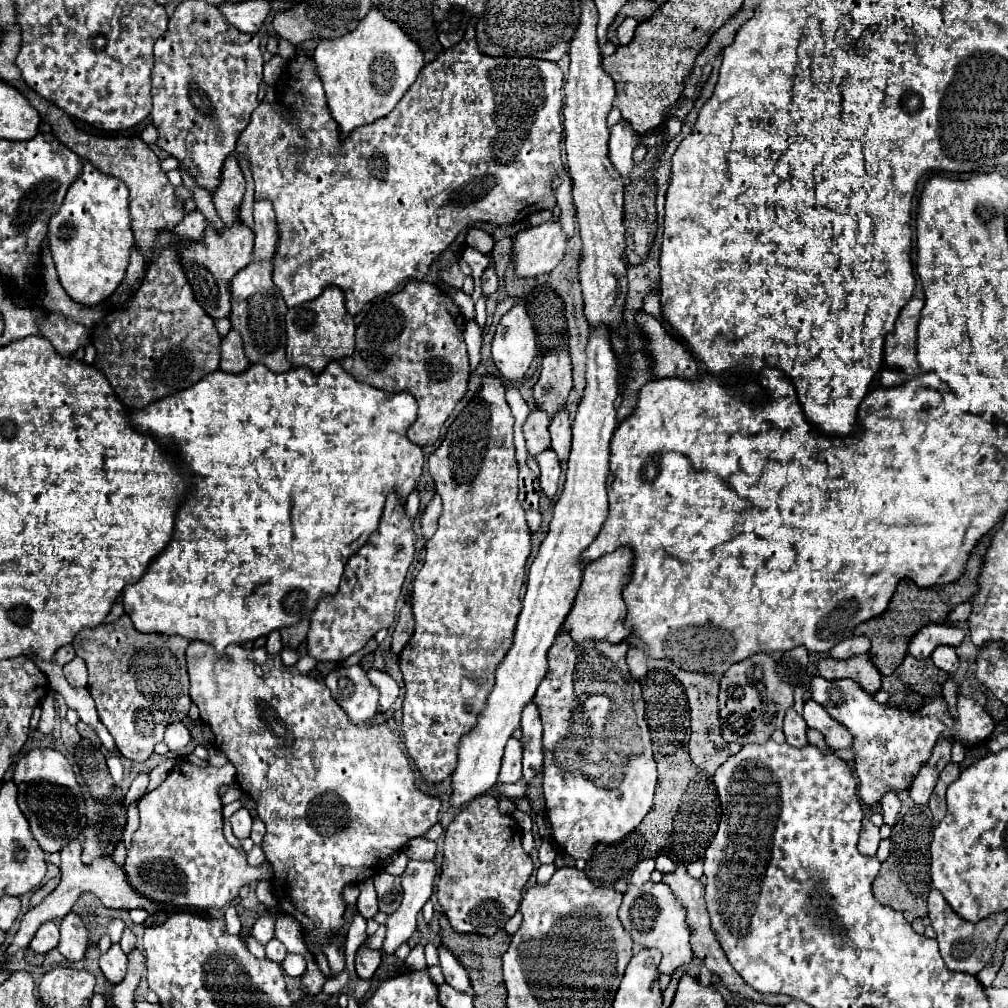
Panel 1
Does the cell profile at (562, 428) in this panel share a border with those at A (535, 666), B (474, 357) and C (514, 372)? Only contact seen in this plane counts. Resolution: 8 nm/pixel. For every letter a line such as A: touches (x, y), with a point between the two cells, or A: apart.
A: touches (571, 439)
B: apart
C: apart

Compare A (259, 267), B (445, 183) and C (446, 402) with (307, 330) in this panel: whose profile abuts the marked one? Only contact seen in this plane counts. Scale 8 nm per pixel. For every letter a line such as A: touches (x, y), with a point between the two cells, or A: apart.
A: touches (286, 339)
B: touches (322, 292)
C: touches (350, 354)

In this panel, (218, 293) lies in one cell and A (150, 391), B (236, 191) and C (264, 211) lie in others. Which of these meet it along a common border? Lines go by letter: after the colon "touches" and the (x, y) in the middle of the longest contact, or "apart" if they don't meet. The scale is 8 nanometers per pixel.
A: touches (191, 285)
B: touches (232, 224)
C: touches (253, 244)

